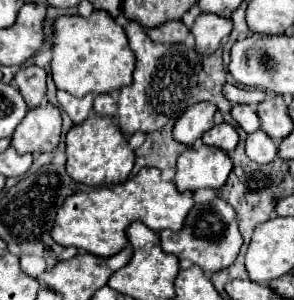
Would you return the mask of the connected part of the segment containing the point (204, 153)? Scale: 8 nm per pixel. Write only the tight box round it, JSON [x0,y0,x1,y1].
[174,146,232,190]

